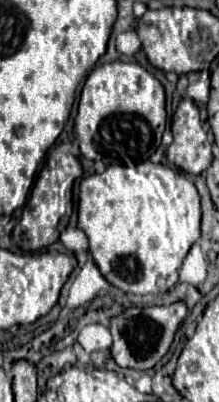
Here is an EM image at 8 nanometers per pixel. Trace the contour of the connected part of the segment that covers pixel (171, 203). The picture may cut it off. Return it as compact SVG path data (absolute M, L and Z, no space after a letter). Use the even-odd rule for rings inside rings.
M143 162L137 166L109 166L103 174L91 174L79 184L79 228L89 238L89 252L105 280L127 294L159 294L177 284L179 268L193 242L199 240L201 208L195 184L179 170Z

